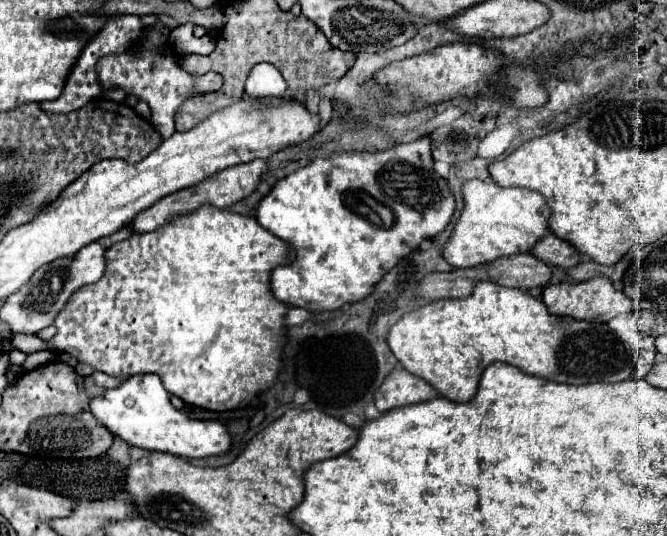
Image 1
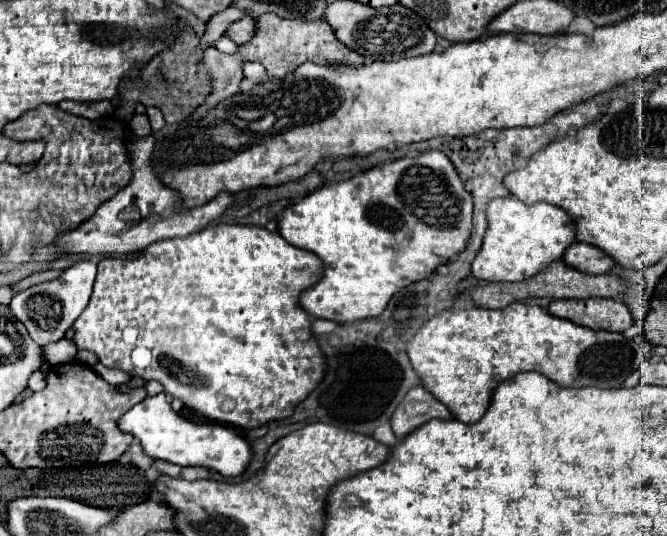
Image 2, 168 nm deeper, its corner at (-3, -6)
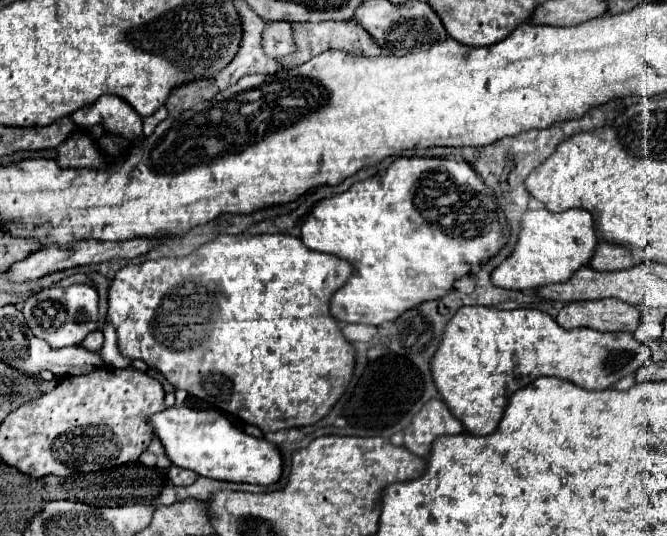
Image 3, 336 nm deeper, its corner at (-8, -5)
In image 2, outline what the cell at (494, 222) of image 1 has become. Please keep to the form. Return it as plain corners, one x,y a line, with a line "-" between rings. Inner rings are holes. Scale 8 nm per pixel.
508,195
492,199
486,207
486,233
482,247
474,257
470,271
482,281
522,281
536,275
548,263
558,261
564,249
574,241
574,223
566,211
550,203
526,205

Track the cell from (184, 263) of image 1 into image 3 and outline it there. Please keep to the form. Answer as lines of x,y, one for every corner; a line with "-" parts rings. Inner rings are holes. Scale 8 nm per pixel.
261,234
261,236
219,236
213,242
203,244
199,250
185,258
161,258
151,260
139,266
125,266
119,270
119,274
113,278
109,288
109,318
111,324
117,328
119,334
119,348
125,356
137,360
145,360
151,368
157,368
175,388
183,388
189,394
207,400
215,408
229,412
247,424
253,424
267,432
279,432
289,428
301,428
317,424
321,418
325,418
331,408
337,404
337,400
347,390
353,372
355,372
355,348
353,344
343,336
341,324
331,316
329,302
335,290
347,284
349,276
353,272
351,262
345,262
343,258
337,258
333,254
323,254
309,250
299,238
291,234

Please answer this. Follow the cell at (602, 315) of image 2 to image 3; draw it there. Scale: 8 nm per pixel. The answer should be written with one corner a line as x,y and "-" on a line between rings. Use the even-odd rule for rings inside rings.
603,298
591,302
569,302
557,316
561,328
591,328
599,332
635,332
639,326
639,310
619,298

